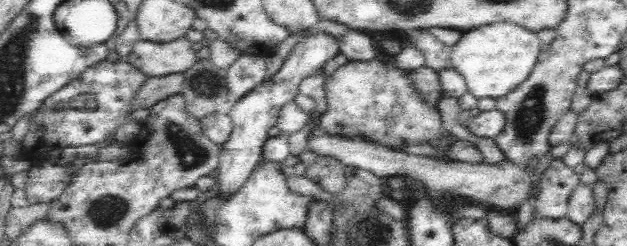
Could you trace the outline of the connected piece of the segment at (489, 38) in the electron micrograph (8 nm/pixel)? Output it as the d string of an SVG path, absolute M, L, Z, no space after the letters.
M508 21L487 24L463 33L463 37L451 46L453 51L449 61L451 66L464 76L468 92L479 99L495 99L514 90L518 84L526 80L542 50L537 32Z

